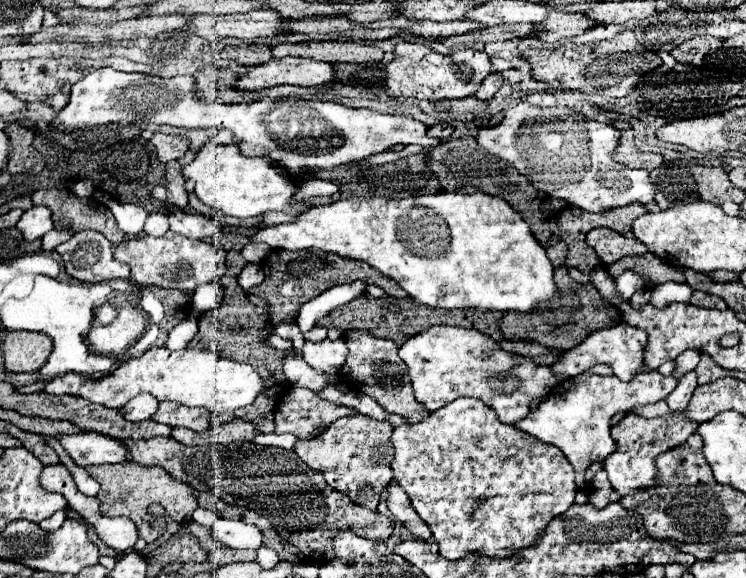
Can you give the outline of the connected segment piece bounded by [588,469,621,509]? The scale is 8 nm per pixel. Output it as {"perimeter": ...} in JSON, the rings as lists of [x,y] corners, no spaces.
{"perimeter":[[[600,470],[591,483],[588,501],[594,507],[602,509],[612,502],[618,502],[620,498],[621,495],[611,487],[606,471]]]}

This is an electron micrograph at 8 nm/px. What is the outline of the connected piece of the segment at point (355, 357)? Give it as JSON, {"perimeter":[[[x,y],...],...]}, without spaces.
{"perimeter":[[[346,332],[344,342],[348,344],[348,360],[344,362],[344,368],[340,368],[340,380],[344,380],[344,384],[348,384],[354,392],[374,398],[386,412],[408,418],[410,424],[416,424],[430,414],[416,402],[406,364],[400,360],[398,346],[392,344],[392,340],[376,338],[370,332]]]}

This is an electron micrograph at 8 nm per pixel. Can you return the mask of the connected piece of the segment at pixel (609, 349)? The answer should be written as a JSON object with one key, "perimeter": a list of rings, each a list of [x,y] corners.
{"perimeter":[[[622,322],[608,330],[596,330],[596,332],[588,334],[588,338],[582,344],[566,350],[564,356],[560,356],[560,360],[556,360],[556,364],[552,364],[552,370],[562,378],[572,378],[572,376],[586,372],[590,366],[604,362],[604,364],[612,366],[614,374],[620,380],[626,382],[626,380],[632,380],[632,376],[638,372],[638,366],[644,360],[642,358],[644,346],[646,346],[646,334],[640,328],[634,328],[634,326]]]}

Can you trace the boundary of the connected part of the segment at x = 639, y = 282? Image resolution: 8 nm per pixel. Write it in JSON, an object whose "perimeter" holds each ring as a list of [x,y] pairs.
{"perimeter":[[[630,268],[624,270],[620,276],[616,276],[616,290],[624,300],[630,300],[630,296],[640,290],[640,288],[650,288],[652,284],[648,284],[648,280],[644,280],[644,276],[640,276],[638,272],[632,272]]]}

